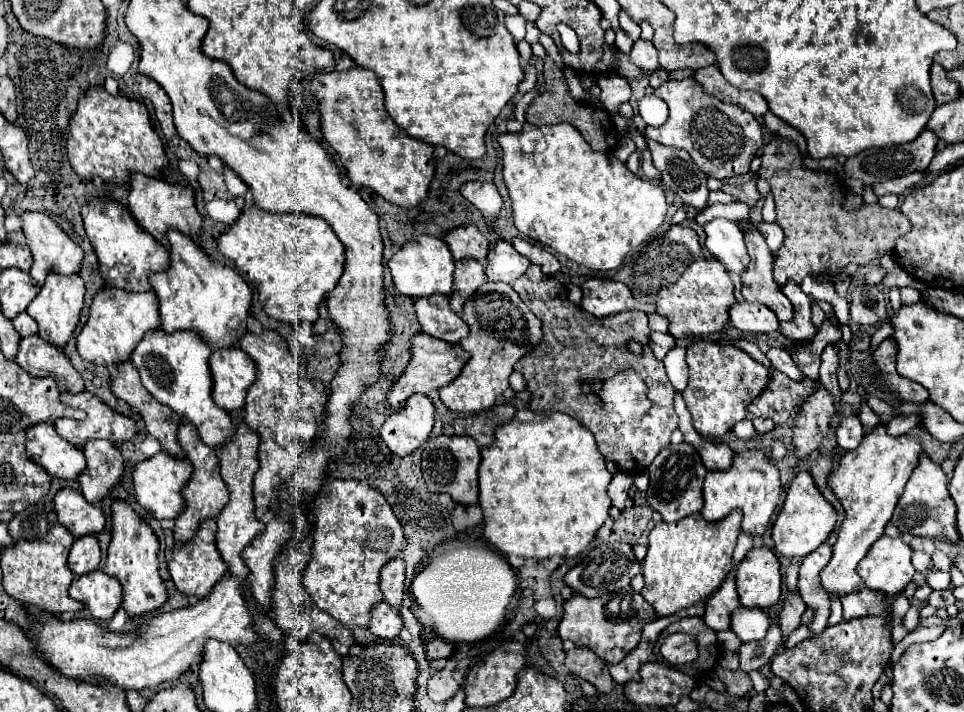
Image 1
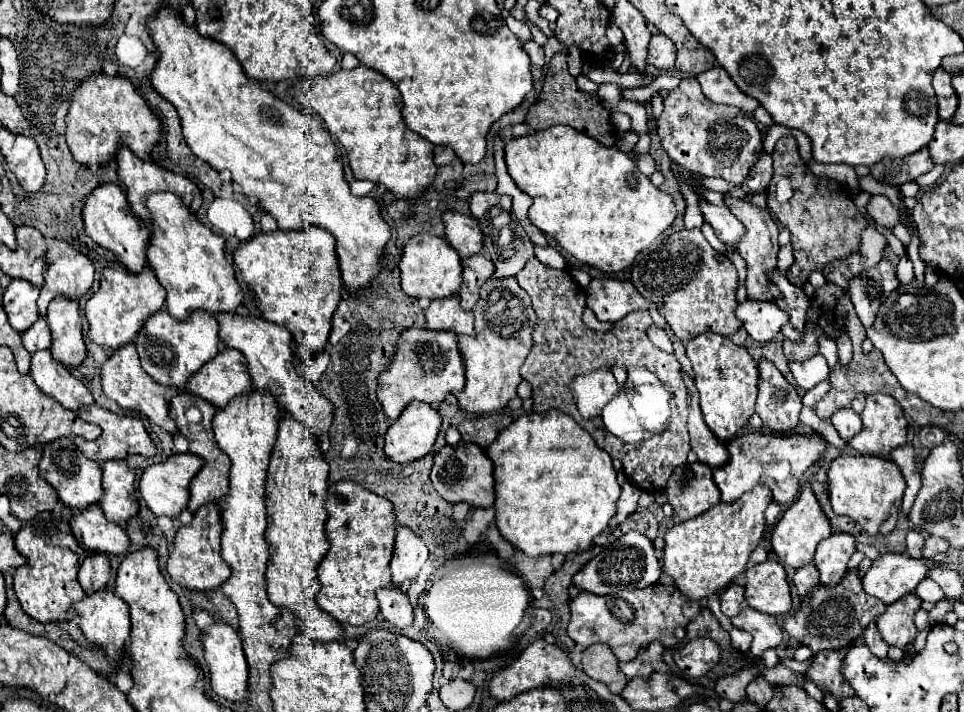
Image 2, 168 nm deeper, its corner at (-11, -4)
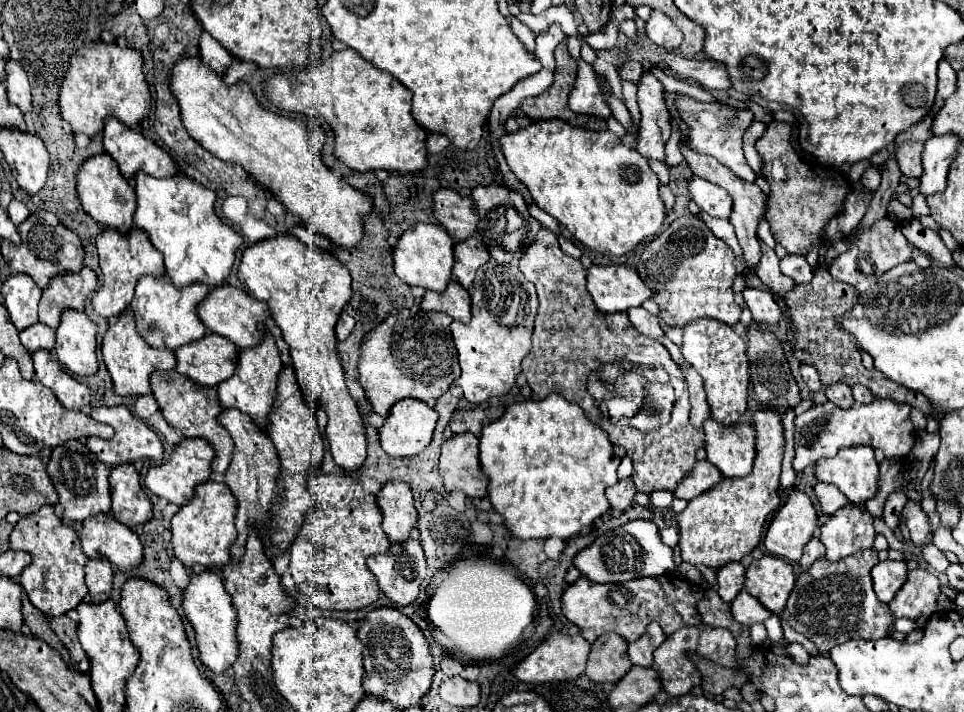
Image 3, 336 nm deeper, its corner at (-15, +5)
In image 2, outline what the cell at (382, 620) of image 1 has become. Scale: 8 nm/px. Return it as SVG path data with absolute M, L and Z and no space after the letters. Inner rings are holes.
M385 588L385 590L379 590L377 594L377 600L379 600L379 608L381 608L381 614L383 618L395 626L395 628L409 628L413 624L413 608L409 604L409 598L405 592L401 592L399 588Z

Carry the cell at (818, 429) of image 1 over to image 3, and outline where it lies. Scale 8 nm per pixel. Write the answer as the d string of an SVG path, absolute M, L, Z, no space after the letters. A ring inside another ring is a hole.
M825 267L815 271L815 277L813 277L811 283L795 285L791 289L791 295L787 295L787 305L789 305L791 317L793 317L793 329L795 329L795 335L797 335L793 355L801 363L813 365L819 371L821 383L825 387L831 385L831 383L847 383L847 385L861 383L867 389L871 389L871 393L875 397L895 399L899 403L909 403L913 407L919 407L925 415L931 415L931 405L923 395L907 391L905 387L899 387L895 381L889 381L887 377L883 377L883 373L879 373L875 369L867 371L861 365L861 353L857 349L855 339L851 339L851 335L841 331L833 323L835 315L851 311L857 301L859 301L859 291L855 291L855 287L849 287L847 283L835 281Z

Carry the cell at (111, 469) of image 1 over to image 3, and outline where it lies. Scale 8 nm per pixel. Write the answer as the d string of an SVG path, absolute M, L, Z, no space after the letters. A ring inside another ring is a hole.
M133 465L113 467L109 475L111 483L111 517L127 527L143 525L151 519L151 501L143 493L139 473Z

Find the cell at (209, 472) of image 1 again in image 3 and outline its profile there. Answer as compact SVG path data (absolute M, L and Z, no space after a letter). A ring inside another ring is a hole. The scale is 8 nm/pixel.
M155 371L155 373L151 373L151 387L153 387L151 389L153 397L157 399L165 421L175 431L181 431L185 437L207 439L217 451L217 455L213 459L213 471L223 473L223 467L227 467L227 463L231 463L233 441L231 441L231 435L227 435L227 431L217 423L217 415L221 413L221 405L219 405L219 397L217 397L215 389L203 387L203 385L187 379L185 375L177 373L177 371Z

